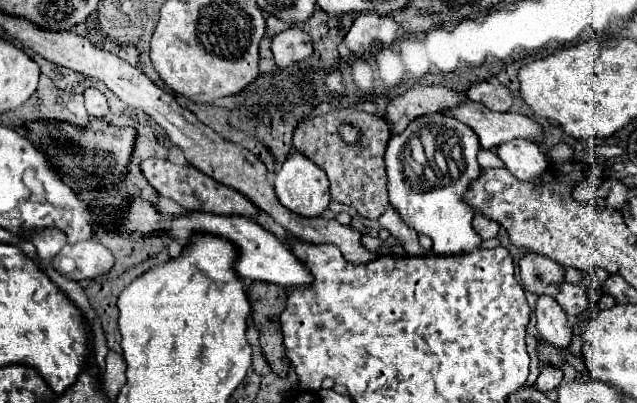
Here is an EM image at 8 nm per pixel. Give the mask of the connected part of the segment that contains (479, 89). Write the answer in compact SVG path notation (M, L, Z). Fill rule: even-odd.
M474 82L466 90L466 96L472 102L480 102L494 112L508 112L510 106L512 106L512 92L506 86L500 86L500 84Z

